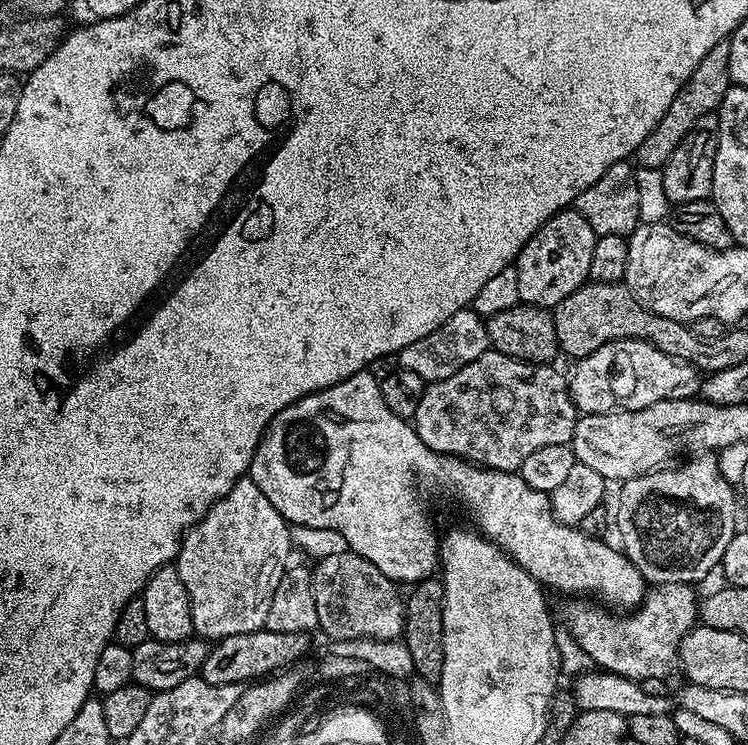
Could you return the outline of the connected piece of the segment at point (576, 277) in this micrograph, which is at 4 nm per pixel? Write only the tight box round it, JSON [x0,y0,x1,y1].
[514,210,597,309]

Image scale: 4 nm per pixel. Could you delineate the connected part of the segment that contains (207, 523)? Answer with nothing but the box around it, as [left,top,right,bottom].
[174,478,293,642]

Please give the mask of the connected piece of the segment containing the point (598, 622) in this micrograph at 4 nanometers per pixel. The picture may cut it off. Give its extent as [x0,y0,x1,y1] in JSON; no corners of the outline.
[563,584,698,682]

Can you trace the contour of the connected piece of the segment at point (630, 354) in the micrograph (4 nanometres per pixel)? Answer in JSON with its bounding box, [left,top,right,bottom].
[567,340,702,416]

